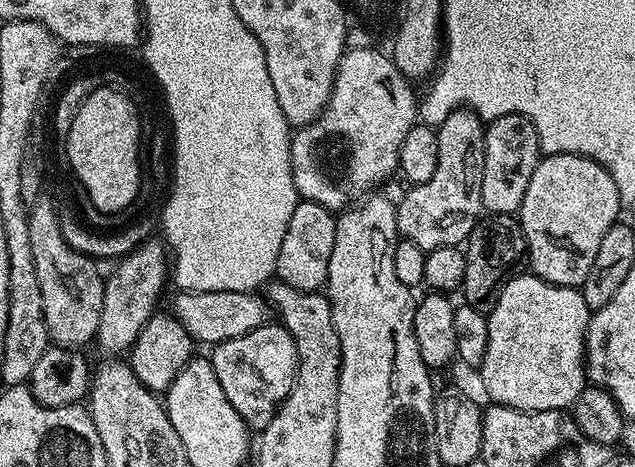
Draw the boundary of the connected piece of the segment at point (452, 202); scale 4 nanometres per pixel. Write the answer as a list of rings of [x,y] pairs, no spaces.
[[[470,109],[452,110],[436,130],[438,136],[438,169],[426,184],[408,188],[396,206],[396,229],[405,242],[418,244],[424,251],[443,246],[460,246],[482,217],[482,164],[484,163],[485,123]]]

